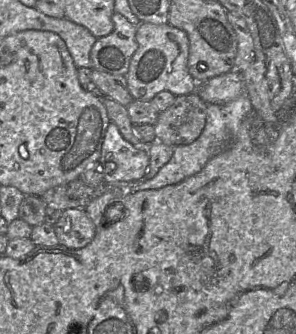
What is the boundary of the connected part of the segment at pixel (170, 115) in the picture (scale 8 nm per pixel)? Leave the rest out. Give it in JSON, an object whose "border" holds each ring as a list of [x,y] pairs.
{"border":[[[197,93],[176,96],[173,104],[159,113],[154,124],[157,141],[171,146],[188,145],[201,135],[207,119],[207,103]]]}

